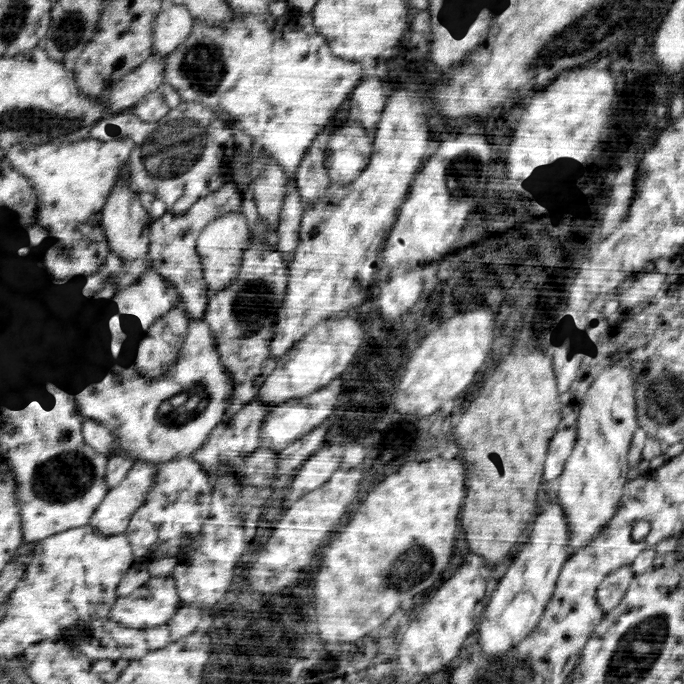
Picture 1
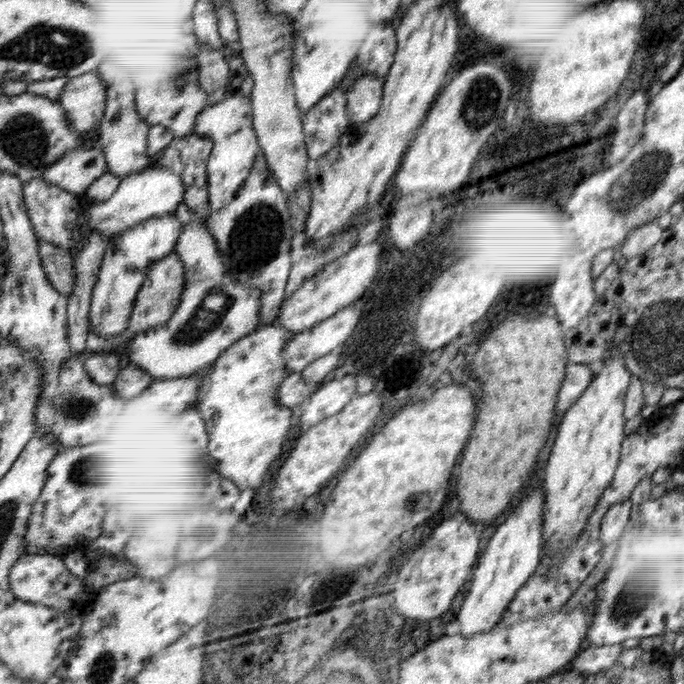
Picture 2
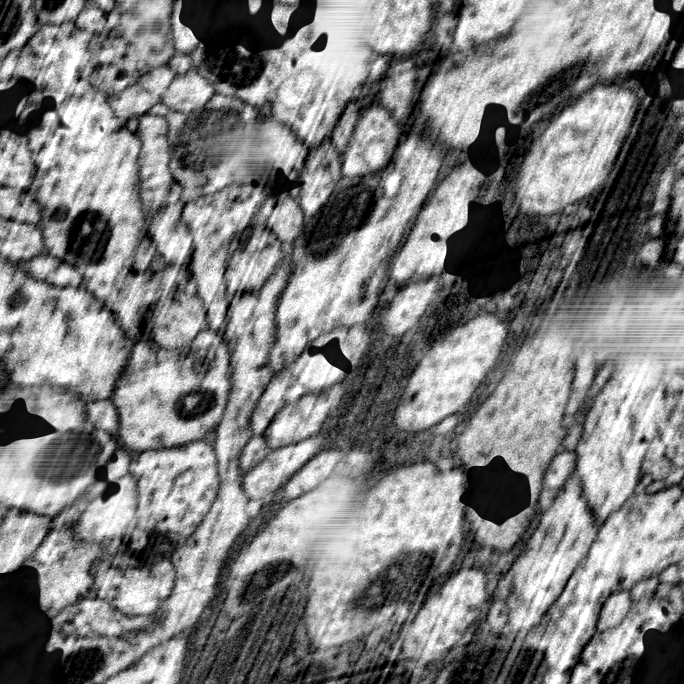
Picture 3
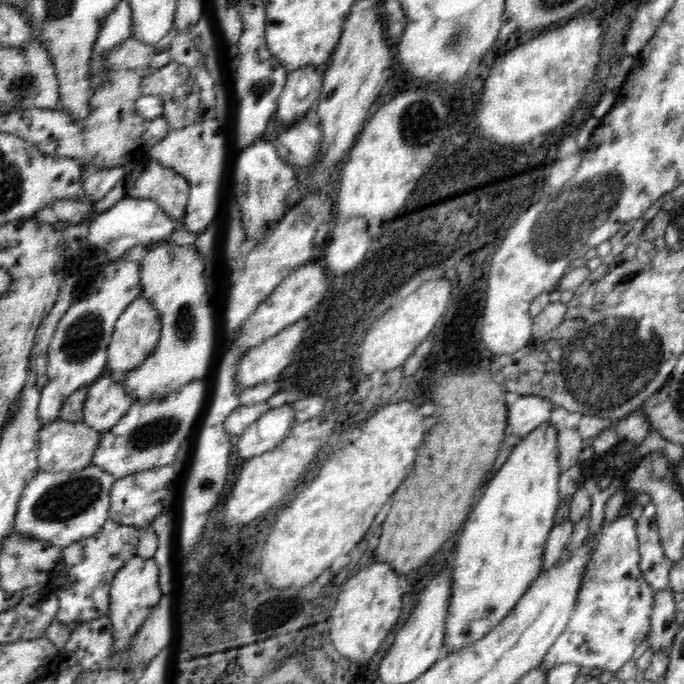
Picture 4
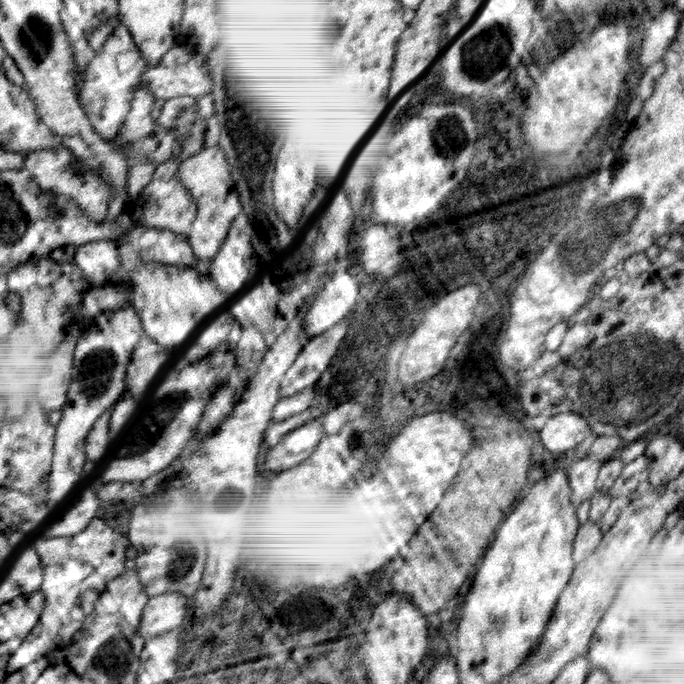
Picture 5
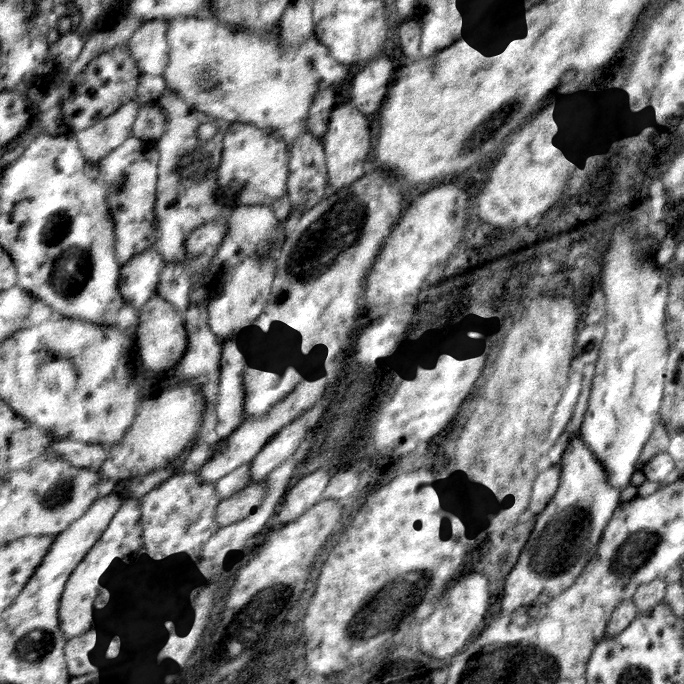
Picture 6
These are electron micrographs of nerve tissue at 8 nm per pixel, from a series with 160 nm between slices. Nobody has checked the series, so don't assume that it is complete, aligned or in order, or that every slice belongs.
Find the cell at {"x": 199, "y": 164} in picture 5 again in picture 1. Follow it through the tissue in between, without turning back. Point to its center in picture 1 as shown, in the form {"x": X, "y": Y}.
{"x": 223, "y": 248}

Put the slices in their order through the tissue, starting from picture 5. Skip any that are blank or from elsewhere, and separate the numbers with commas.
5, 4, 2, 1, 3, 6

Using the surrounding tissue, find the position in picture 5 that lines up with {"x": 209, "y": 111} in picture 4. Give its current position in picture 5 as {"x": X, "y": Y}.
{"x": 211, "y": 139}

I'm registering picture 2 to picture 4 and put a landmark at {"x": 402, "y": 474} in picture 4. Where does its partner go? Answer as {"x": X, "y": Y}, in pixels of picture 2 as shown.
{"x": 469, "y": 444}

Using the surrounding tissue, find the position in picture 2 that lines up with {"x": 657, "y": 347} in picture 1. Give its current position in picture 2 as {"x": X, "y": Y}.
{"x": 662, "y": 288}

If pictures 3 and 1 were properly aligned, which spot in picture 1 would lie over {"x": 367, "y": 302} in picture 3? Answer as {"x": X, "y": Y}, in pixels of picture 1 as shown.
{"x": 347, "y": 300}

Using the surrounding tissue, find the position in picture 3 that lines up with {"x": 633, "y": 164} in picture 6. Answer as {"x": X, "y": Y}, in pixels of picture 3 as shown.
{"x": 652, "y": 164}

